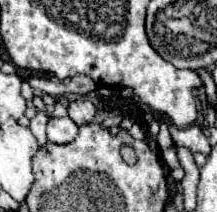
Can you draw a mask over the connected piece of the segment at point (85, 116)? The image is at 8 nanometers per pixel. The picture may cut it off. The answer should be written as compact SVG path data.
M76 99L68 107L68 115L76 125L86 125L96 115L96 107L92 105L90 99Z

